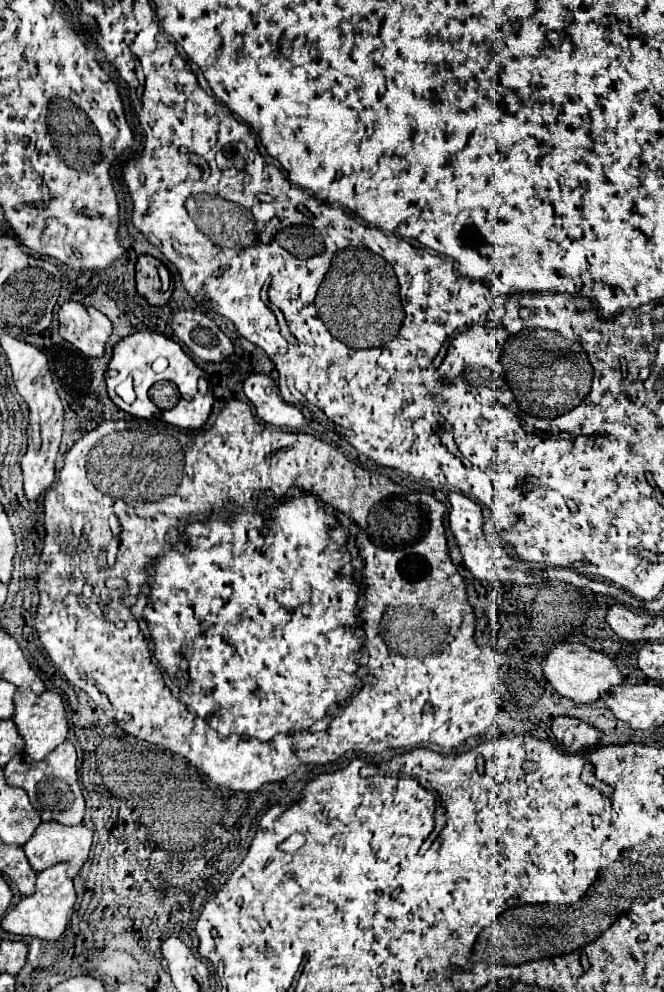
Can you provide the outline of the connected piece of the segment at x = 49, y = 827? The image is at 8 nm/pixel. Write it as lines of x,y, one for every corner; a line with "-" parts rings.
42,822
34,836
22,846
30,866
36,870
36,872
42,872
58,862
68,862
70,866
70,878
76,878
76,874
80,872
82,864
88,860
88,854
90,854
90,848
92,848
92,830
88,830
84,824
78,824
78,826
62,826
58,822

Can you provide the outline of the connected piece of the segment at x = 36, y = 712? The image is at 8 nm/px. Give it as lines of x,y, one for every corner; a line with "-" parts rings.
20,686
16,690
14,704
16,704
14,722
26,742
26,754
30,758
34,758
34,760
46,758
50,752
56,750
56,746
60,746
68,738
68,720
66,720
66,710
64,710
64,702
62,702
60,694
44,692
38,696
28,686

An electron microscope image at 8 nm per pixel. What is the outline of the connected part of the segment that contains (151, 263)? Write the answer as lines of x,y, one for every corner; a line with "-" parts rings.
138,256
136,262
136,290
142,294
152,306
164,306
170,300
172,292
164,292
160,278
158,278
158,268
160,260
154,256

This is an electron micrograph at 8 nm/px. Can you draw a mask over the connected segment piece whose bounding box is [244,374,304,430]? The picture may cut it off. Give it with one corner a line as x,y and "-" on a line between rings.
252,374
244,380
244,394
254,404
256,414
278,428
298,430
304,424
302,412
280,398
280,390
268,374

